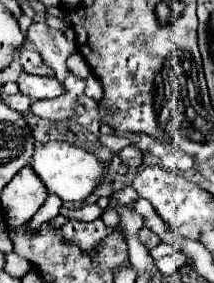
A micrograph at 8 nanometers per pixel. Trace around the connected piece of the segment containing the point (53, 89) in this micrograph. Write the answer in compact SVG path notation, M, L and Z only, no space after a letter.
M27 73L19 75L17 85L19 91L27 95L31 101L59 97L65 91L63 83L59 83L55 77L41 77L41 75L27 75Z

